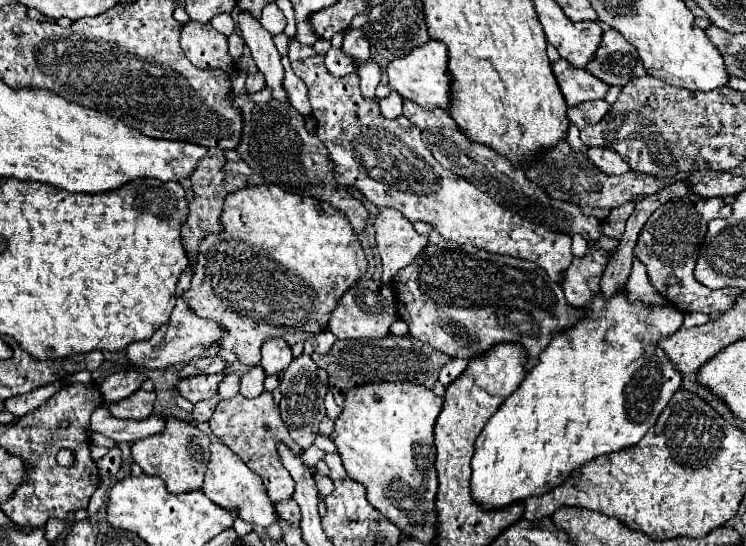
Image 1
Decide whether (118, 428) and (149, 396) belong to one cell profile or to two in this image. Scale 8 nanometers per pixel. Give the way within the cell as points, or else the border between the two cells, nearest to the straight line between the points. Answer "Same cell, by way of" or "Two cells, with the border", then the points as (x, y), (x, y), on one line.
Two cells, with the border (108, 405), (111, 415), (113, 415), (113, 417), (118, 417), (119, 419), (134, 419), (140, 421), (143, 419), (147, 419), (149, 415), (153, 414)

